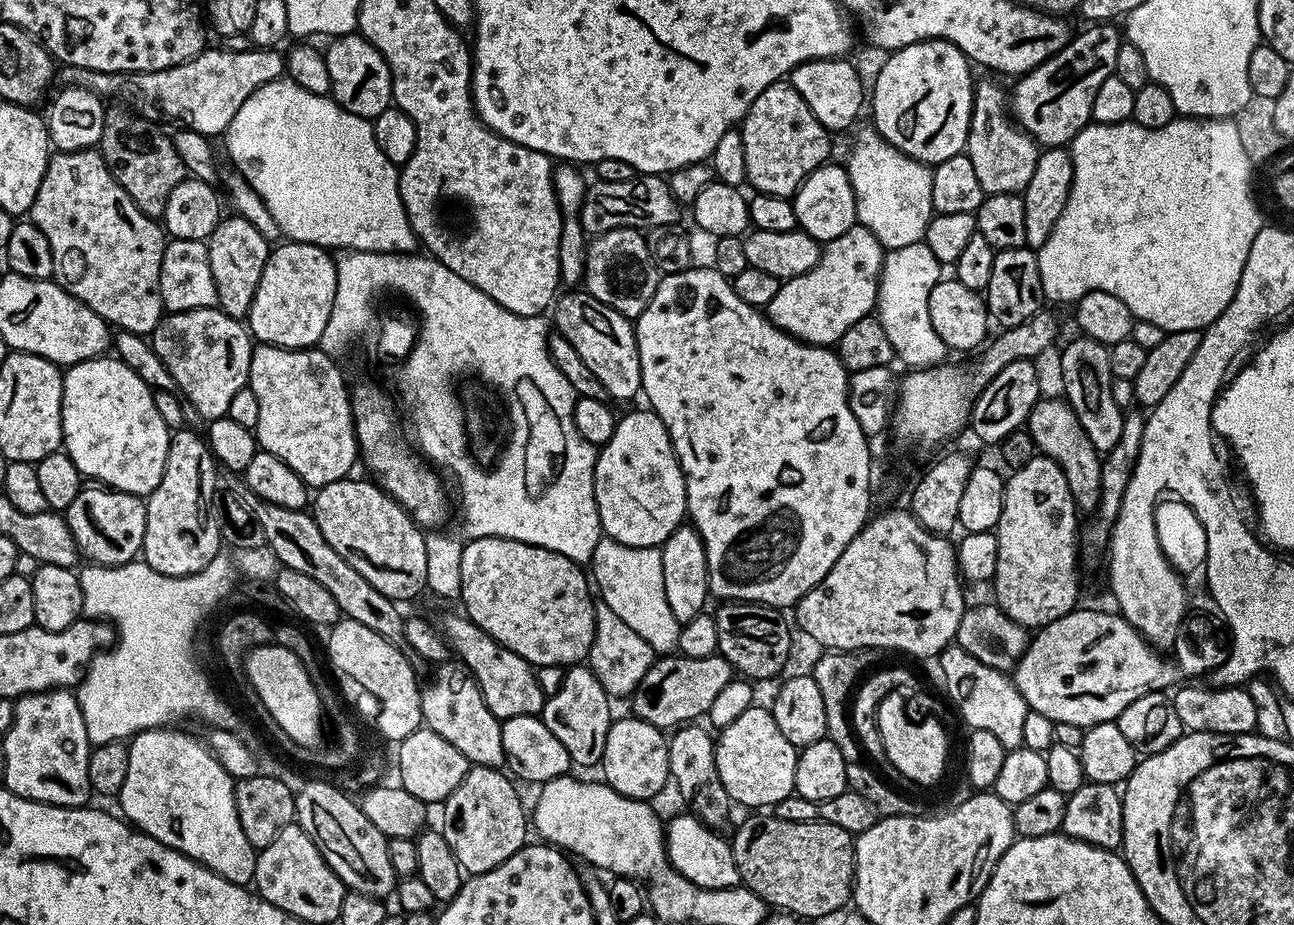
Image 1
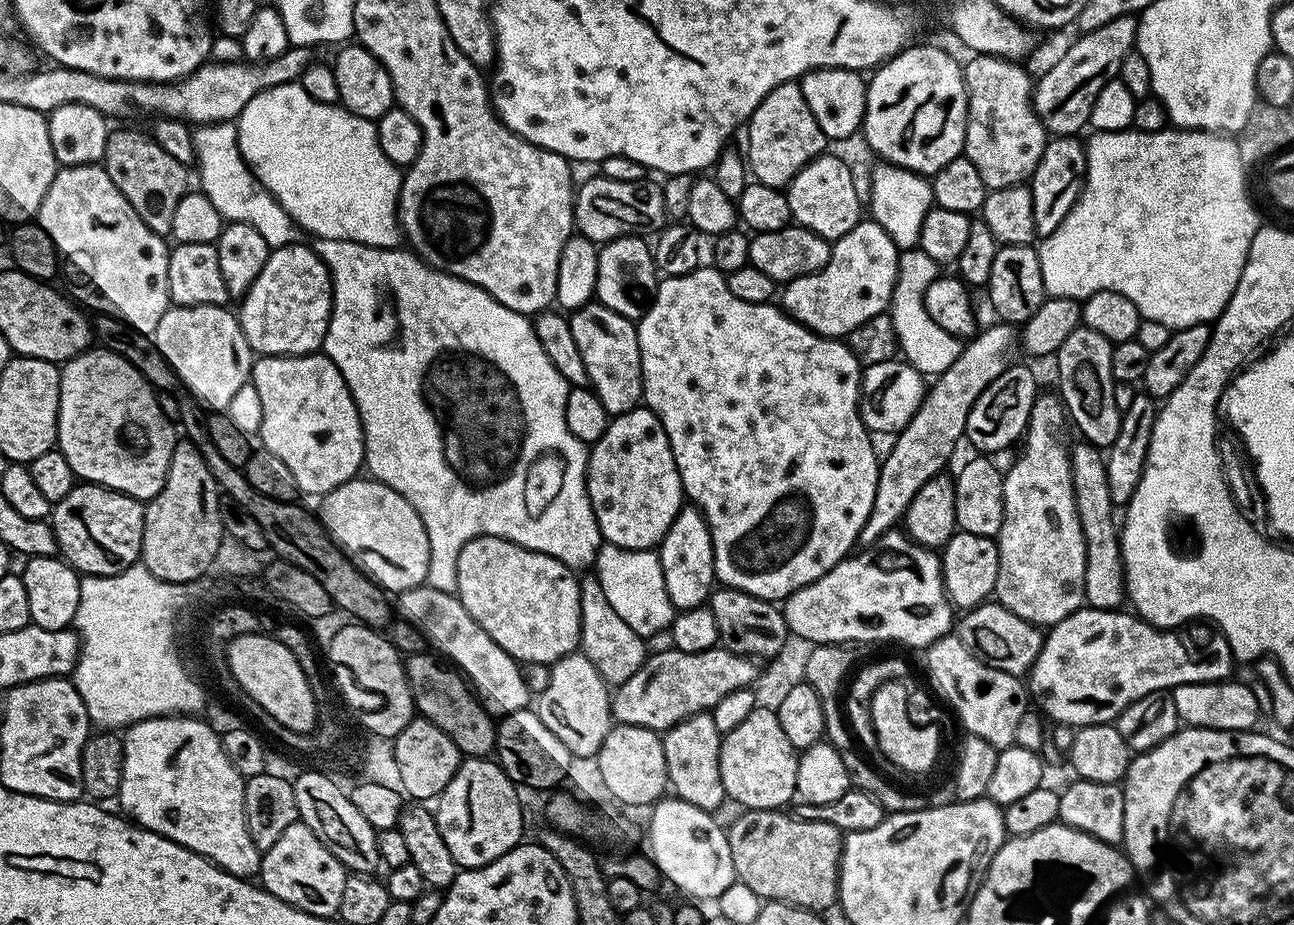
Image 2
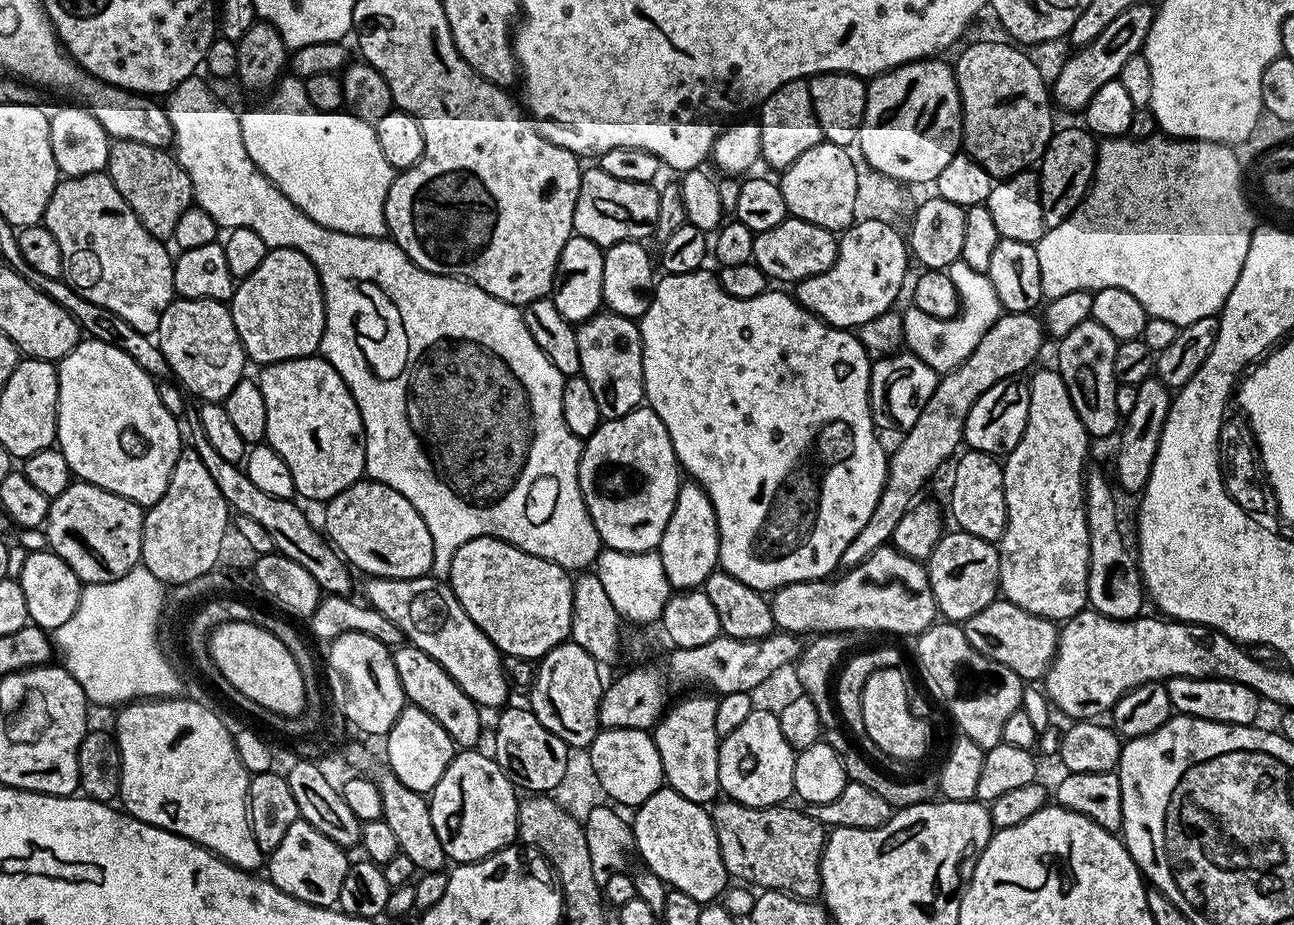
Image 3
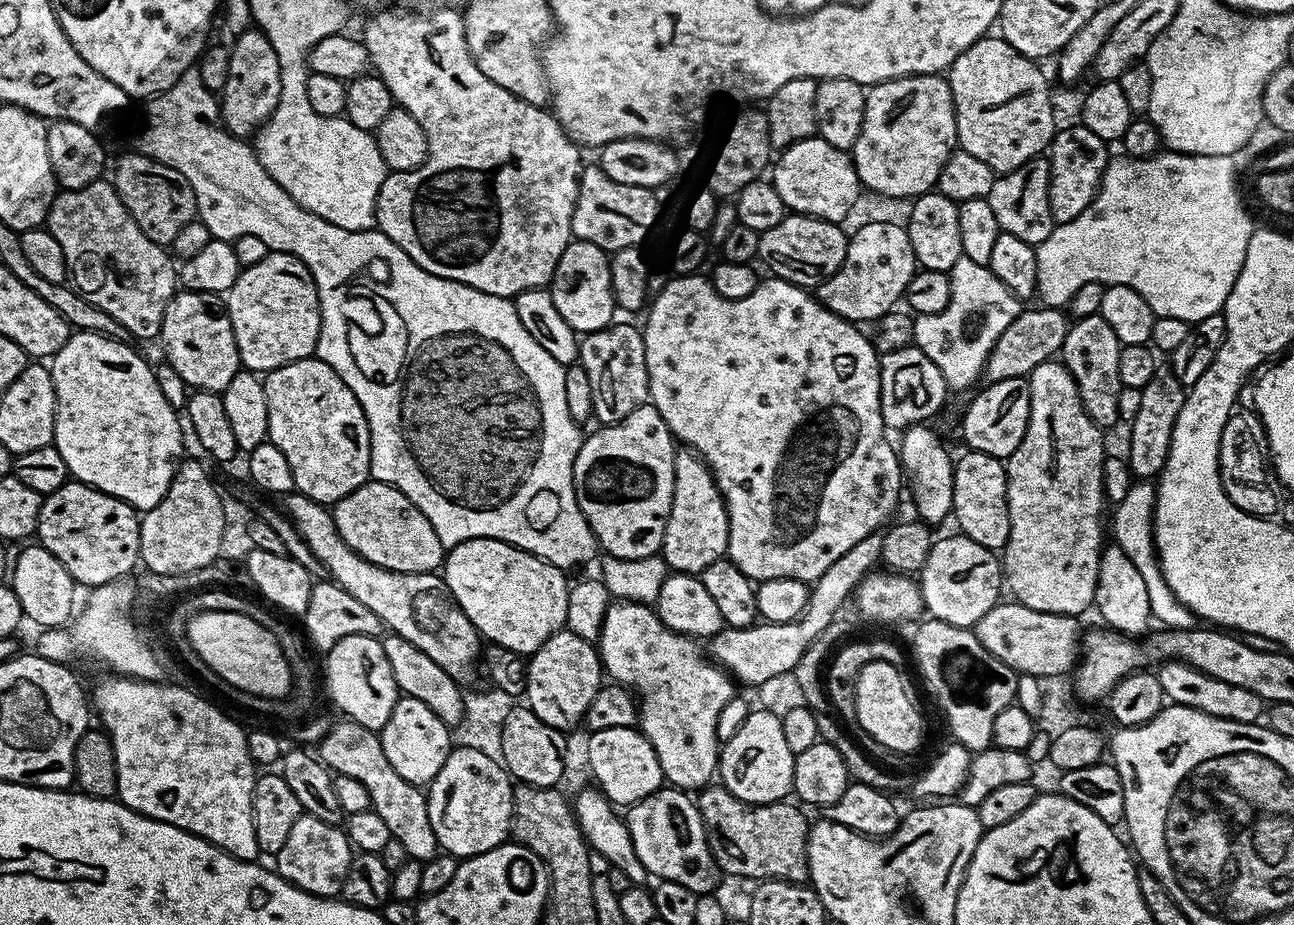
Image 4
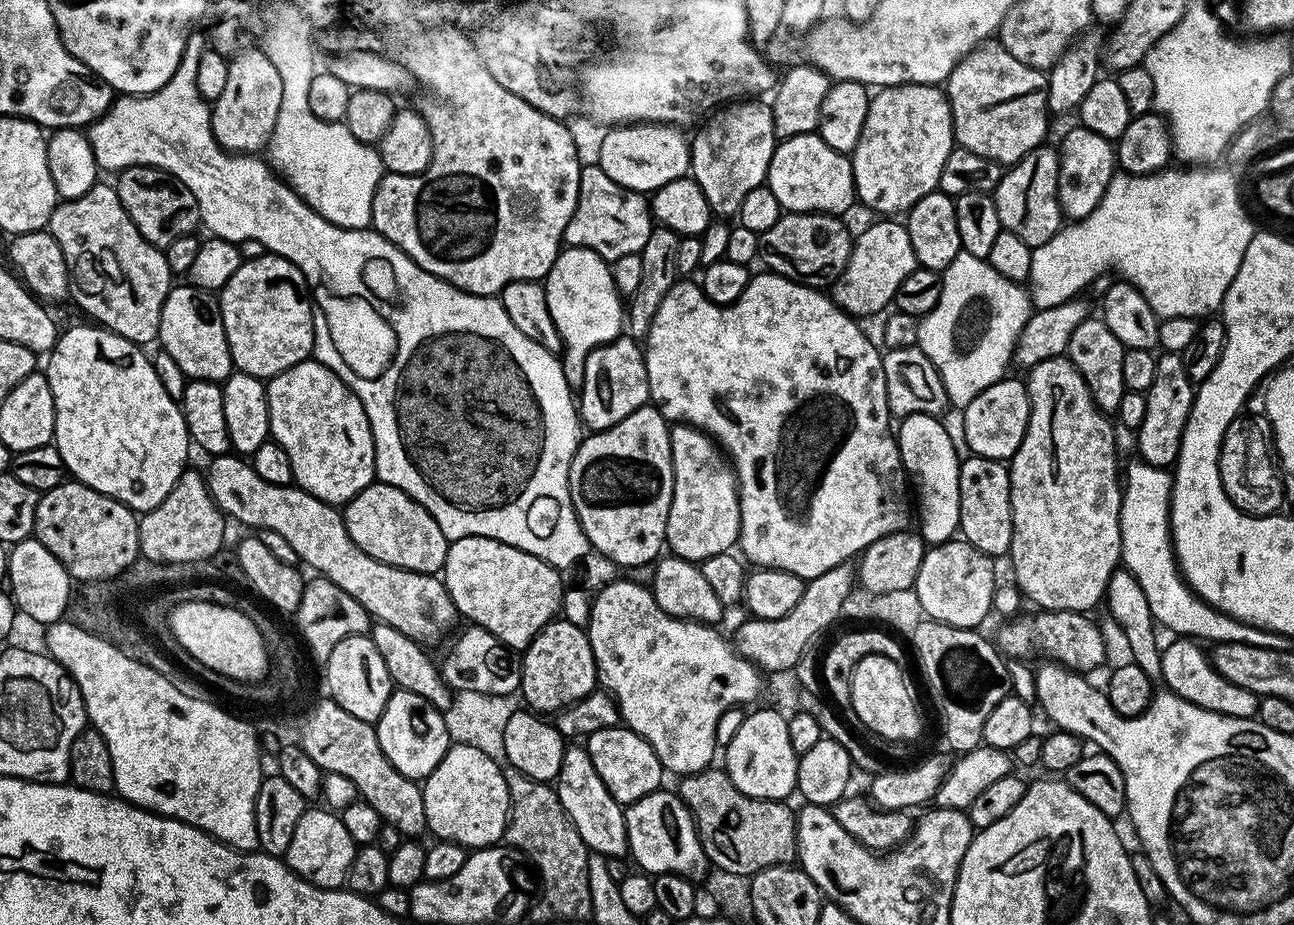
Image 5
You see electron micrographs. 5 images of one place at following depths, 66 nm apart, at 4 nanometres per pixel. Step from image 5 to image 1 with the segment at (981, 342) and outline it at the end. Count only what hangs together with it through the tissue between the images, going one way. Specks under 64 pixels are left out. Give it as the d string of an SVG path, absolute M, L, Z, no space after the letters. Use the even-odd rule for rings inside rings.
M923 240L914 242L901 249L888 250L884 253L884 265L880 271L880 285L876 295L875 315L879 316L882 327L890 337L893 353L909 369L933 368L946 360L946 349L934 322L930 322L928 295L930 290L942 279L942 266L934 258L930 246Z

